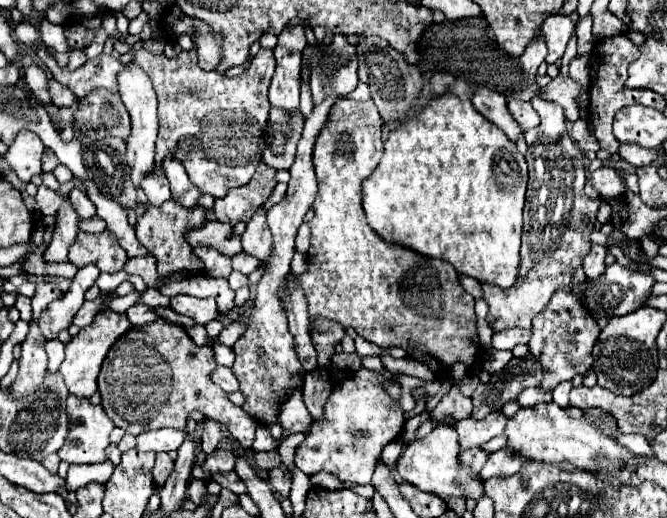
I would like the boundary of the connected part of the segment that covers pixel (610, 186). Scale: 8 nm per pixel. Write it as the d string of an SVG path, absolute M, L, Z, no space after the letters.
M602 166L602 168L598 168L596 172L590 174L590 180L592 180L592 186L600 192L600 198L604 198L604 200L614 198L618 194L624 194L624 184L618 178L614 168Z

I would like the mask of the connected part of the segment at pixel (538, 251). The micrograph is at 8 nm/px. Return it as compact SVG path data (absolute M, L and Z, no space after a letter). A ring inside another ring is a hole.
M538 96L532 98L532 106L540 116L540 126L526 130L526 162L530 178L524 204L524 240L518 280L508 290L480 282L482 298L490 306L490 316L494 318L490 324L494 332L506 328L530 328L534 316L546 308L556 290L576 288L586 280L582 258L586 256L586 250L590 250L590 230L600 206L600 198L590 200L584 194L586 156L568 134L562 108Z

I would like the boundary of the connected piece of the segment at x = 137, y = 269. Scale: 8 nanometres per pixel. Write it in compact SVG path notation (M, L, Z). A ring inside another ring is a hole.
M148 254L145 257L134 257L130 258L124 266L124 272L126 274L136 274L140 276L150 288L160 288L164 282L174 282L174 280L182 280L186 274L182 272L172 272L170 276L160 276L156 274L156 260L151 255Z

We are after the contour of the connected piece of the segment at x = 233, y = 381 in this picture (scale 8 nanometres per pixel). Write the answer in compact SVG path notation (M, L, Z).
M216 366L214 374L212 374L212 380L226 392L238 392L240 390L240 382L238 382L238 378L234 376L234 372L230 368Z

